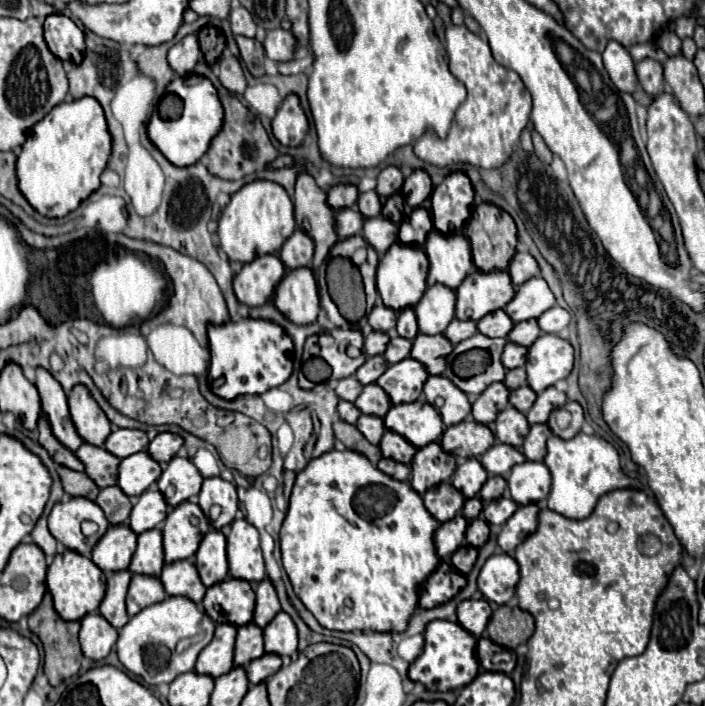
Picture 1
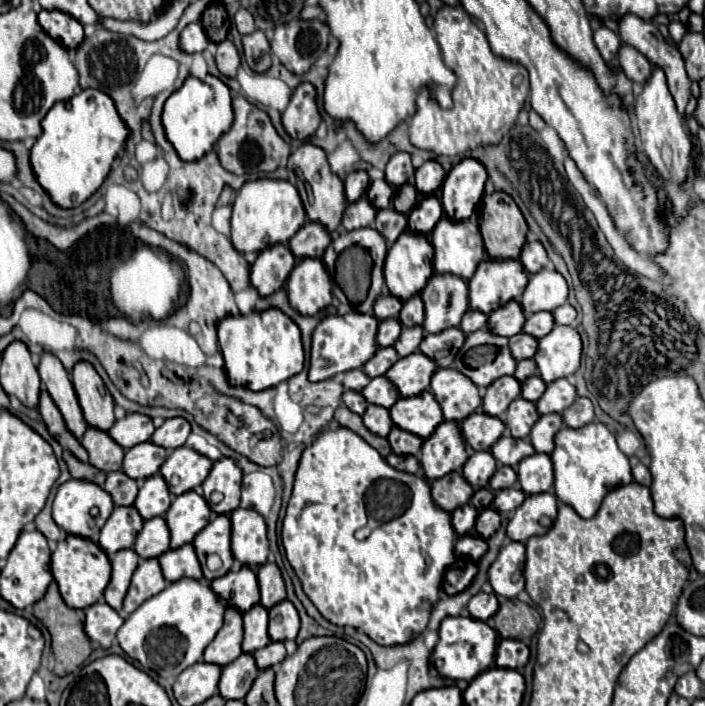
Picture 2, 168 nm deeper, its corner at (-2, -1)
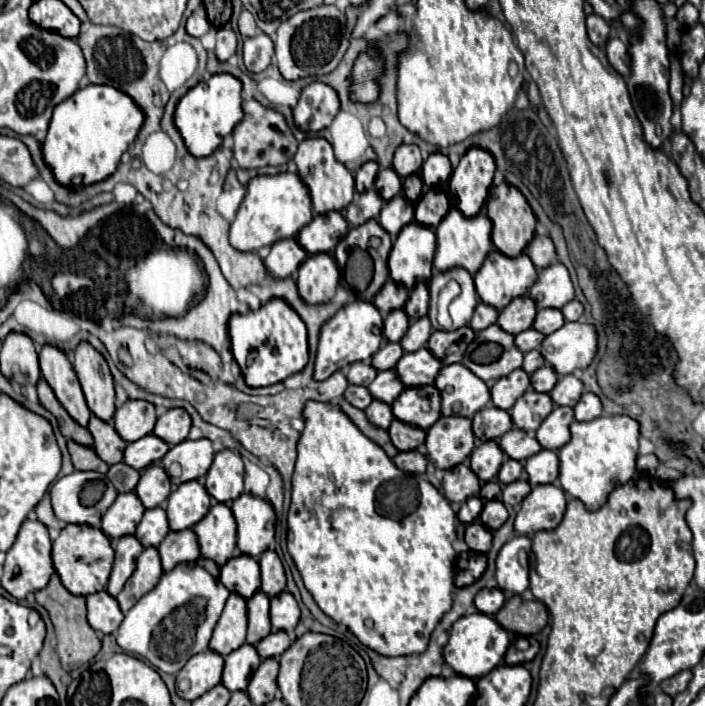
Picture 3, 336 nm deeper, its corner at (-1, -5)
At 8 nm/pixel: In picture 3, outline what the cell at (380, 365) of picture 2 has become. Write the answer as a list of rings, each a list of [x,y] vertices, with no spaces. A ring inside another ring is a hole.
[[[385,341],[383,347],[371,357],[371,365],[373,365],[377,371],[393,369],[393,367],[397,365],[397,361],[401,359],[401,355],[403,355],[403,347],[401,347],[401,343]]]

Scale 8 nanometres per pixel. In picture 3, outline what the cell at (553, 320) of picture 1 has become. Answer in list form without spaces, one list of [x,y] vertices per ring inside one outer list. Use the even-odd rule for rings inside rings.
[[[573,299],[573,301],[569,301],[569,303],[561,309],[561,313],[565,315],[567,321],[577,321],[577,319],[583,315],[583,305],[581,305],[577,299]]]

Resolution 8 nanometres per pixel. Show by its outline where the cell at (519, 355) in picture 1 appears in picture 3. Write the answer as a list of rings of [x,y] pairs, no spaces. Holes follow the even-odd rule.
[[[531,327],[529,331],[521,331],[519,335],[515,335],[515,345],[517,345],[523,353],[527,353],[527,351],[539,349],[543,339],[545,339],[545,335],[539,333],[539,331],[533,331],[533,327]]]

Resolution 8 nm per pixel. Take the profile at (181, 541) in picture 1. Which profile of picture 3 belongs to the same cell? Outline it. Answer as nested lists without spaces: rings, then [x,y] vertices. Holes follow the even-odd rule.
[[[197,479],[181,483],[167,499],[167,517],[173,531],[189,529],[199,523],[211,507],[211,495]]]

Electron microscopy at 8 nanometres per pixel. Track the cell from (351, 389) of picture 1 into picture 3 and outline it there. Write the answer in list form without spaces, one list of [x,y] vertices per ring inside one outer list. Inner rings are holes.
[[[357,361],[351,365],[351,371],[347,375],[347,381],[353,385],[369,385],[377,375],[377,369],[369,361]]]

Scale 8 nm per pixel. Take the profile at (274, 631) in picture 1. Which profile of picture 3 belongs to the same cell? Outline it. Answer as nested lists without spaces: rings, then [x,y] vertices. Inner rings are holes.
[[[281,591],[271,599],[271,625],[273,629],[293,631],[299,621],[299,605],[289,591]]]

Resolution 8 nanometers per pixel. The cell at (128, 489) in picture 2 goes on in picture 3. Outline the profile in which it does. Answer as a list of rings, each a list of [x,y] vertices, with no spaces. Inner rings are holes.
[[[117,463],[117,465],[109,467],[107,477],[109,477],[109,481],[113,481],[117,491],[127,493],[127,491],[135,489],[135,485],[139,481],[139,471],[129,467],[129,465],[125,465],[125,463]]]

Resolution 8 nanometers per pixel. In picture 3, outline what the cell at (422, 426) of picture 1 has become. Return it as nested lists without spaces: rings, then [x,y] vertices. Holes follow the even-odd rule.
[[[435,385],[407,387],[393,403],[393,415],[405,423],[429,429],[441,417],[441,393]]]

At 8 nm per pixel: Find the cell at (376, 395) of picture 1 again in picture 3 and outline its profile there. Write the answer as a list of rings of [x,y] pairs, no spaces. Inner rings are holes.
[[[395,369],[379,371],[377,377],[375,377],[375,381],[369,385],[371,395],[373,395],[375,399],[379,399],[379,401],[389,403],[389,405],[399,397],[399,393],[401,393],[403,389],[405,389],[405,385],[401,383],[401,379],[399,379],[399,375],[397,375]]]

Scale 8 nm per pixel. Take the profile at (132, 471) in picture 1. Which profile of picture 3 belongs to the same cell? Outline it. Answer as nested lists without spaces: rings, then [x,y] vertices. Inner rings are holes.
[[[149,433],[149,435],[145,435],[145,437],[137,439],[137,441],[127,443],[123,461],[127,465],[131,465],[133,469],[141,471],[147,465],[151,465],[153,461],[161,461],[167,451],[169,451],[169,445],[163,439],[159,439],[157,435]]]

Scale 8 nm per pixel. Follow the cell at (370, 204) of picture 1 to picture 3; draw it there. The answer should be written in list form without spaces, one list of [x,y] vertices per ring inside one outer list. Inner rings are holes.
[[[387,167],[387,169],[381,169],[377,173],[377,179],[375,179],[375,185],[381,193],[381,197],[385,201],[393,199],[401,189],[403,189],[403,183],[401,183],[401,177],[397,175],[397,171],[393,167]]]

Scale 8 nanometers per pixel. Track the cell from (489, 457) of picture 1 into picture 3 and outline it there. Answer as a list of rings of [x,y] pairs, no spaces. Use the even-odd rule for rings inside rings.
[[[513,427],[511,431],[507,431],[507,433],[499,439],[499,445],[501,445],[501,449],[505,451],[507,457],[513,457],[513,459],[517,459],[517,461],[525,461],[525,459],[529,459],[533,453],[539,453],[539,451],[543,449],[543,447],[539,445],[539,441],[537,441],[531,433],[523,431],[523,429],[519,429],[519,427]]]

